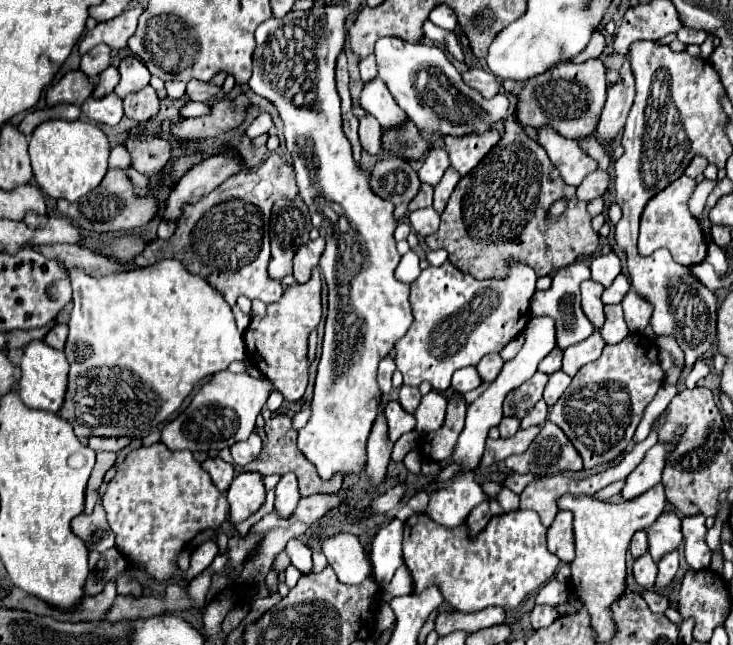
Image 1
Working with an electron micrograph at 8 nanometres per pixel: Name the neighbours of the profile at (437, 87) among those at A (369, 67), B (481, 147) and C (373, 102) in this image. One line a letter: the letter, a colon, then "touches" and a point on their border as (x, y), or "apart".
A: touches (375, 64)
B: touches (470, 133)
C: touches (393, 96)

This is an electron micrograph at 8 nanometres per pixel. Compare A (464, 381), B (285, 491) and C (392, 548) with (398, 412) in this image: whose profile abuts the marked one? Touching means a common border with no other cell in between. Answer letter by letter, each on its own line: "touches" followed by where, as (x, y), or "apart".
A: apart
B: apart
C: apart

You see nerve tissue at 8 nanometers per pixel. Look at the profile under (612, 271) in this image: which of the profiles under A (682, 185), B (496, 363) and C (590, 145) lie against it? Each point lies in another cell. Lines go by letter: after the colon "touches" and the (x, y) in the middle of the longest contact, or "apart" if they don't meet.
A: apart
B: apart
C: apart

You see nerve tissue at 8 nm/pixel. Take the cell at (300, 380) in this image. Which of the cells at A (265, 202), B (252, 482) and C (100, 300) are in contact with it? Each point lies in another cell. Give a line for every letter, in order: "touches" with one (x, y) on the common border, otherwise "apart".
A: touches (278, 299)
B: apart
C: touches (244, 346)

